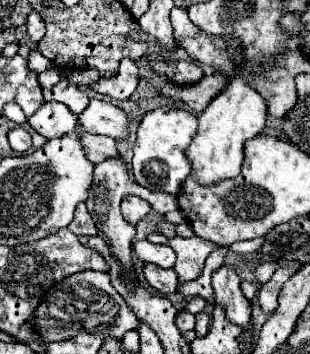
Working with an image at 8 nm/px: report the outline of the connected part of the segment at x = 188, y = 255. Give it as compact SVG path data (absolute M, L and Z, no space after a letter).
M195 235L191 239L175 237L175 239L169 239L167 243L177 253L177 263L175 263L173 269L177 271L179 283L197 279L203 273L205 259L209 257L209 253L219 247L215 243L205 241L205 239L197 239Z

